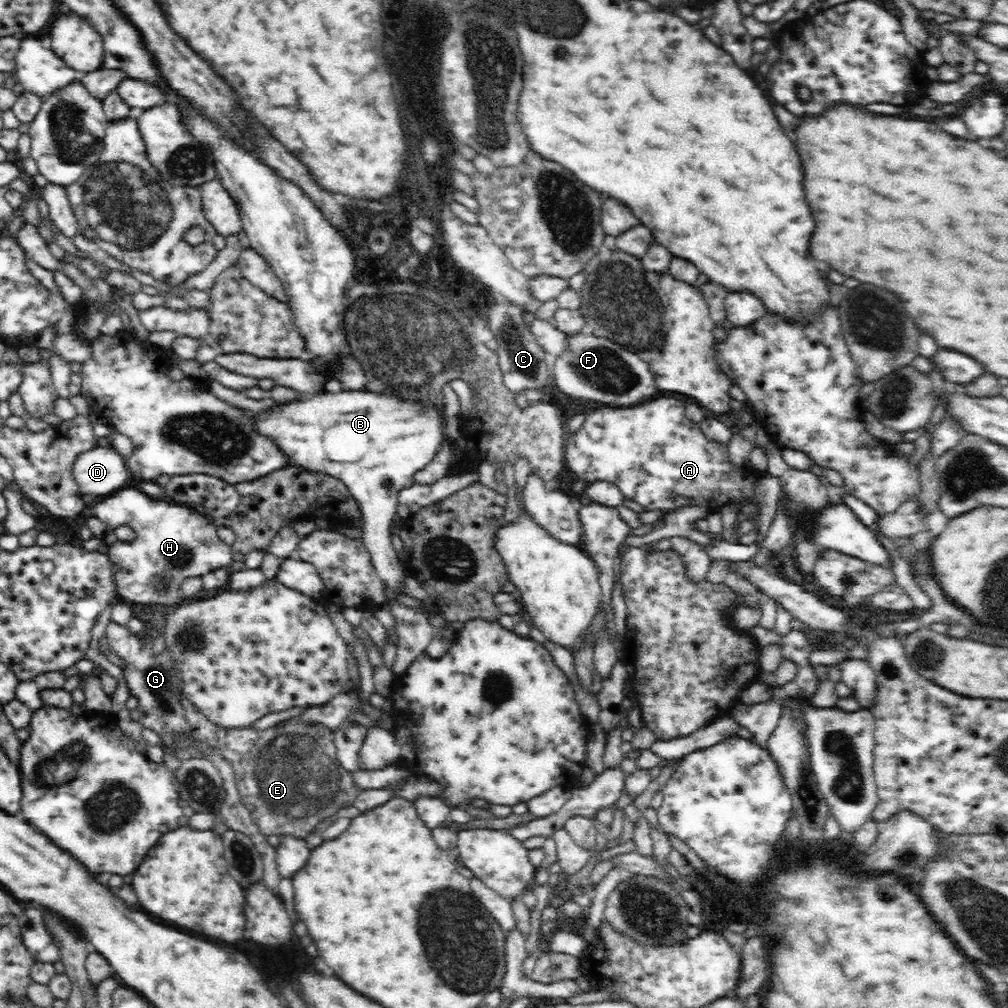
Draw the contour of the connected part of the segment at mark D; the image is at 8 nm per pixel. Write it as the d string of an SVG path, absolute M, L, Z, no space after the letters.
M96 447L79 455L72 466L72 477L84 496L106 496L128 480L127 464L113 448Z

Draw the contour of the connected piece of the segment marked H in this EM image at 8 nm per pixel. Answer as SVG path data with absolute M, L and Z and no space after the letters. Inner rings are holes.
M134 488L120 490L96 504L92 516L106 524L102 543L118 568L115 583L121 600L138 604L176 604L183 594L180 583L184 578L202 577L233 563L231 546L220 540L217 528L204 515L192 508L188 510L184 506L152 500ZM120 527L130 527L135 534L134 540L118 539L115 531Z

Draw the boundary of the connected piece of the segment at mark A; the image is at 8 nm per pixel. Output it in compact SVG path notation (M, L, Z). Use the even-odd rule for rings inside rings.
M658 398L654 402L640 404L640 406L634 406L634 408L600 408L600 410L594 410L594 412L590 412L586 416L586 420L578 432L570 432L568 434L567 452L565 453L566 464L568 464L569 469L574 474L578 474L580 479L588 483L608 481L615 484L620 489L620 492L623 492L626 499L634 500L636 504L644 506L646 511L676 510L676 508L682 508L682 506L704 506L707 510L714 510L714 508L728 506L728 504L742 504L742 498L752 498L754 500L754 486L758 484L756 476L752 472L748 472L748 470L740 470L740 472L732 470L727 446L715 444L715 442L708 440L699 428L699 424L686 418L684 408L686 408L686 404L682 400L676 400L676 398Z

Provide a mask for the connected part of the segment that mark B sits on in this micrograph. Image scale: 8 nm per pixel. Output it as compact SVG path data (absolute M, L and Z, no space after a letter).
M354 390L354 392L338 392L324 393L318 395L308 396L306 399L296 400L296 402L290 402L290 404L278 404L266 412L260 412L258 414L260 420L256 420L256 428L260 428L260 432L264 432L264 436L276 436L276 444L280 444L280 448L284 448L284 452L288 452L287 465L296 466L304 471L310 471L310 473L320 473L322 475L332 476L345 484L347 490L352 493L354 499L359 504L361 514L364 516L362 527L364 529L364 535L361 541L366 545L366 548L371 554L371 561L373 562L376 574L380 577L382 584L395 596L406 594L404 592L404 578L408 575L406 573L405 565L399 560L400 555L396 552L396 549L392 547L390 541L390 529L392 523L396 520L396 498L397 494L403 488L410 488L413 485L413 476L415 472L422 470L426 465L432 463L435 459L435 455L440 451L442 442L442 414L436 412L436 410L426 410L420 406L420 402L416 402L415 398L407 398L406 395L398 394L374 394L374 392L362 392L362 390Z

